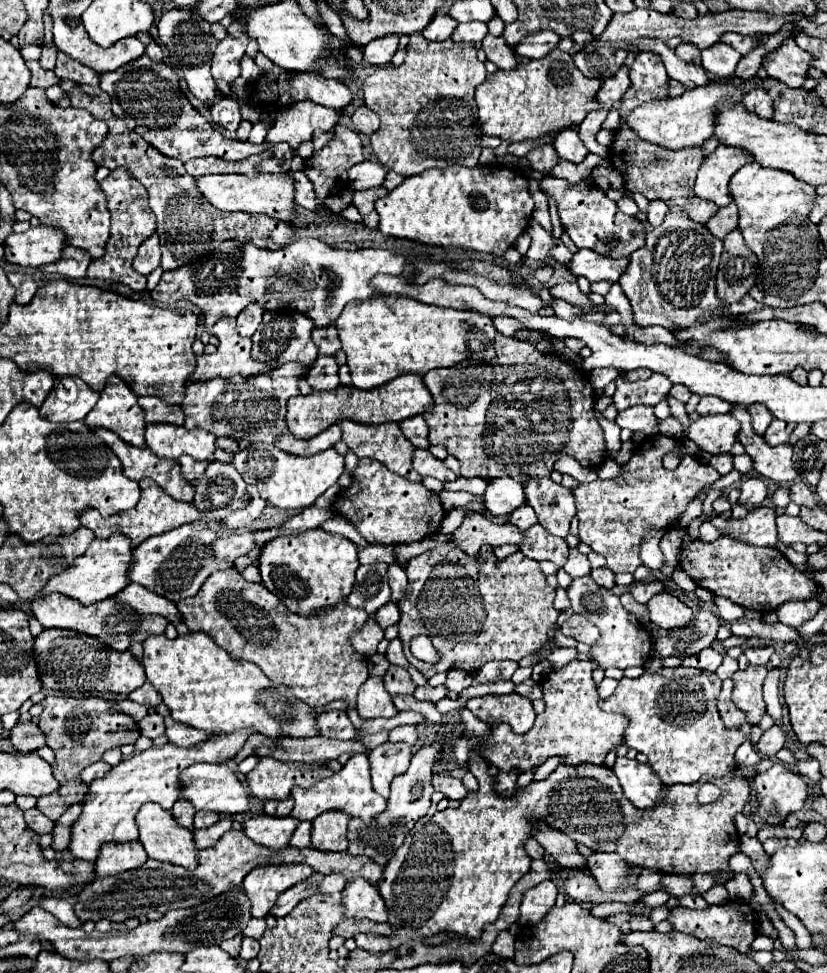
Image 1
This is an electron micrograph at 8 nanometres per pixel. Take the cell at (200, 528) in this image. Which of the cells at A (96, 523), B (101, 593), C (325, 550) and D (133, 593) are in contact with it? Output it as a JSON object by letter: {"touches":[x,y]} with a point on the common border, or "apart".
{"A":{"touches":[167,531]},"B":{"touches":[129,565]},"C":"apart","D":{"touches":[149,589]}}

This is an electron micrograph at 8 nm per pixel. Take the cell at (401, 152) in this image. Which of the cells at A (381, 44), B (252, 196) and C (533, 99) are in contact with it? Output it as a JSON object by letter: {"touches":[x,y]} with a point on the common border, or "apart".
{"A":{"touches":[382,65]},"B":"apart","C":{"touches":[476,105]}}

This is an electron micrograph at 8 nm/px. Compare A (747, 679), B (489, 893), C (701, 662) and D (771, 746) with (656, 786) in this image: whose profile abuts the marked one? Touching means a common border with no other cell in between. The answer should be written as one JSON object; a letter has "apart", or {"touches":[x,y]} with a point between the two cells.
{"A":"apart","B":{"touches":[630,800]},"C":"apart","D":"apart"}

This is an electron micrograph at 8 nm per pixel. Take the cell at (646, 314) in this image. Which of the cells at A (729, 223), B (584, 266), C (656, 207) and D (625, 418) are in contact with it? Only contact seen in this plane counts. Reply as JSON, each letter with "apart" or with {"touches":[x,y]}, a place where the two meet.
{"A":{"touches":[711,233]},"B":{"touches":[624,270]},"C":{"touches":[662,220]},"D":"apart"}

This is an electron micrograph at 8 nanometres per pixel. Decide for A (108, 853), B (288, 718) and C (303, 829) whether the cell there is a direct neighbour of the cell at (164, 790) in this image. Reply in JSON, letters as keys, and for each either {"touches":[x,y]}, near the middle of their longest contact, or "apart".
{"A":{"touches":[113,841]},"B":{"touches":[233,731]},"C":"apart"}

